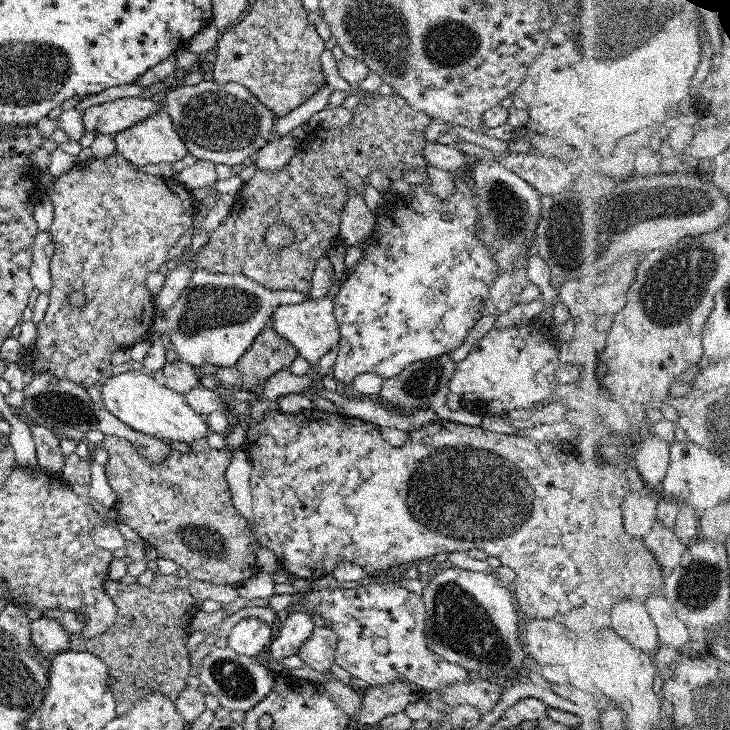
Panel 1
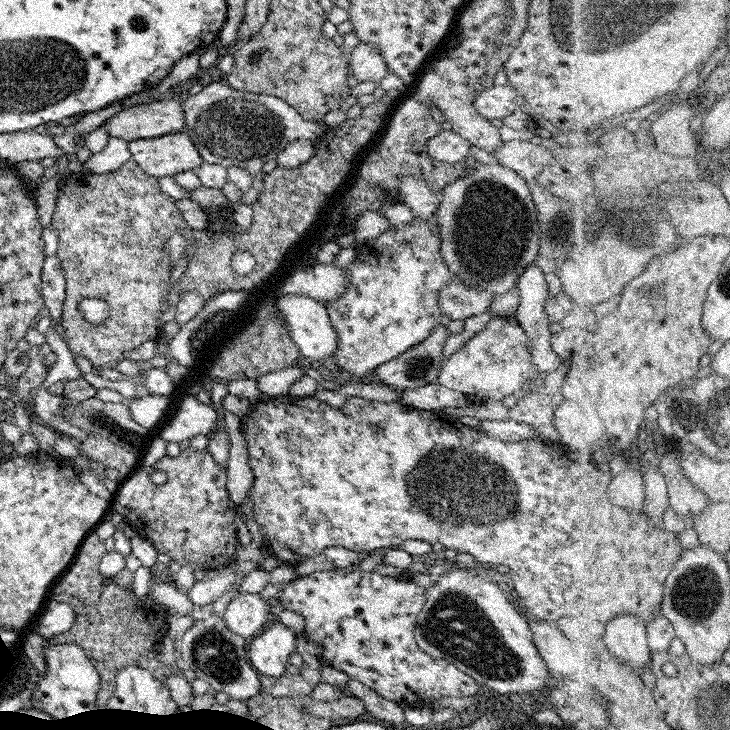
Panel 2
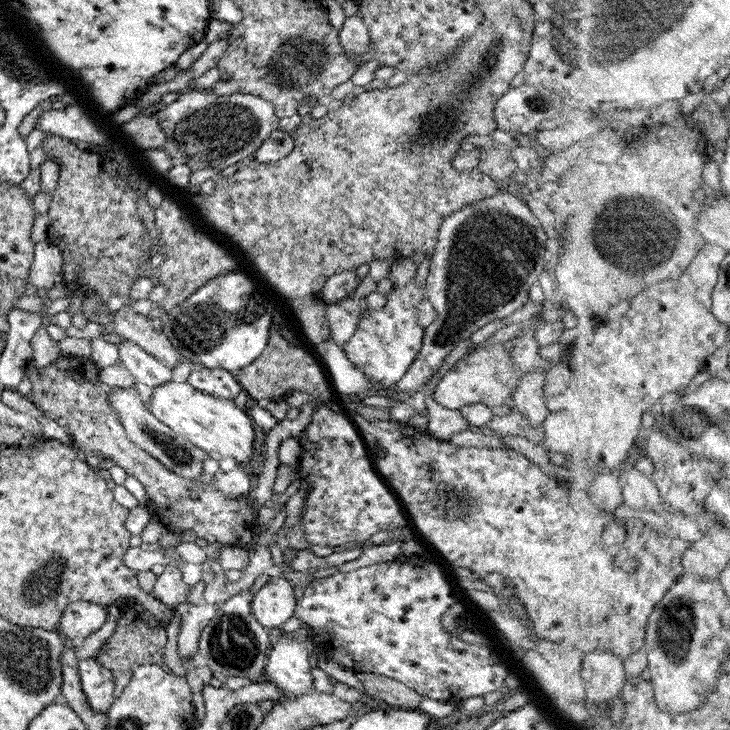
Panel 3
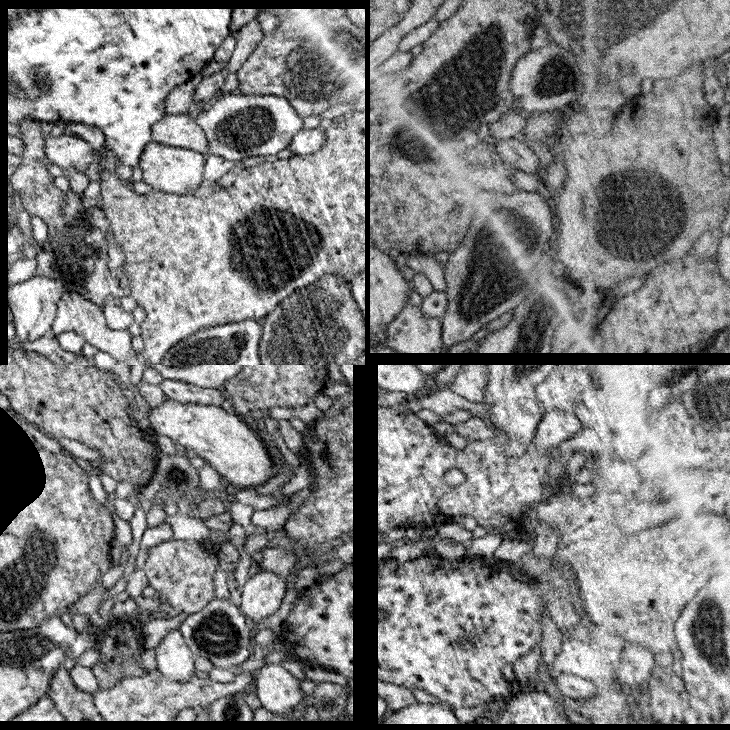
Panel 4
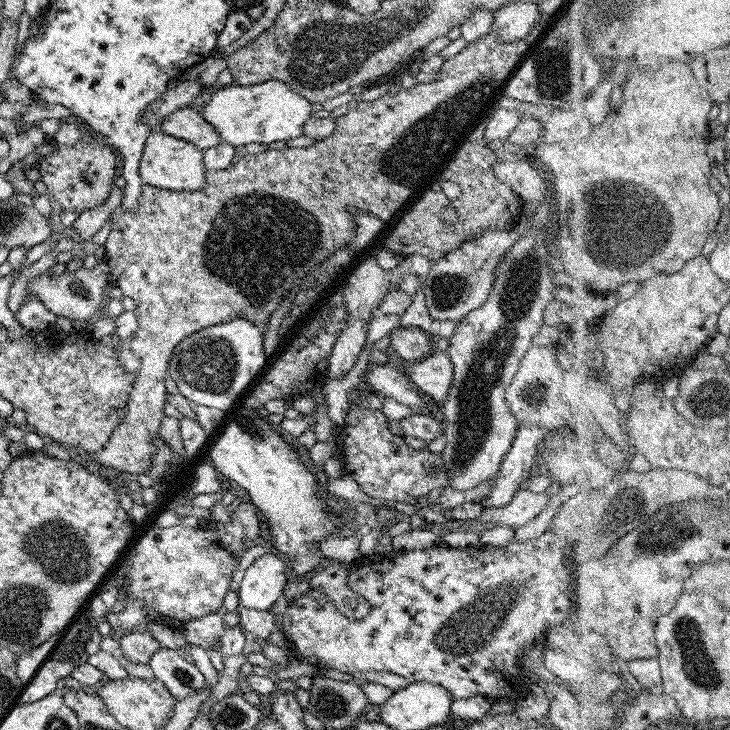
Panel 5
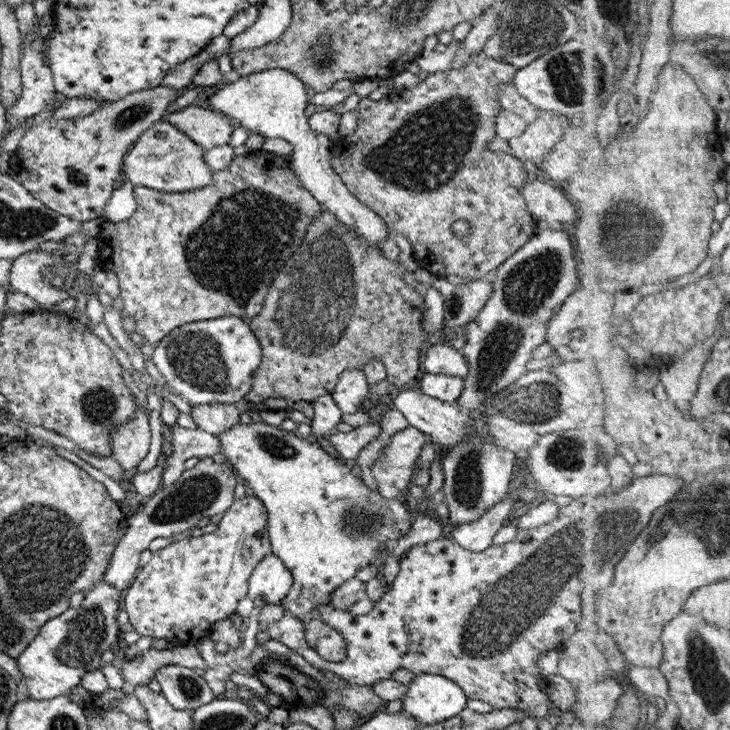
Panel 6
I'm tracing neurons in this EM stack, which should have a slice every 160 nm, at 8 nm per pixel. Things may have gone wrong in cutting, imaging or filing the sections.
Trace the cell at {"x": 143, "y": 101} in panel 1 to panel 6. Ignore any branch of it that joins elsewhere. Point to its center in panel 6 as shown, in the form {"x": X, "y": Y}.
{"x": 207, "y": 129}

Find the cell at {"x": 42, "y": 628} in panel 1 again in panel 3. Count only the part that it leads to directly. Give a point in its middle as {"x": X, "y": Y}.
{"x": 80, "y": 619}

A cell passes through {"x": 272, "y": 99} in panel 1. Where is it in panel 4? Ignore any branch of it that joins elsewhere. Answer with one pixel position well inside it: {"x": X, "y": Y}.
{"x": 317, "y": 56}

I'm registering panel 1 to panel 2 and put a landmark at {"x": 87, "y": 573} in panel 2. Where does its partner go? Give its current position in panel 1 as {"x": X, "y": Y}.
{"x": 100, "y": 582}

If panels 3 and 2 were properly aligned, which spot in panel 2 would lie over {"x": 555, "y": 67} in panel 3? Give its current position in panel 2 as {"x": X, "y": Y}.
{"x": 548, "y": 55}

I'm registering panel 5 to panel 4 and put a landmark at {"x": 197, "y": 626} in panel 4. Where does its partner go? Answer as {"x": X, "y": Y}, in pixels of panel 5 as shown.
{"x": 197, "y": 624}

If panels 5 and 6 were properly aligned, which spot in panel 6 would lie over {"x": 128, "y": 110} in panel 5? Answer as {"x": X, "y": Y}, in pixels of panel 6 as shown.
{"x": 120, "y": 104}

